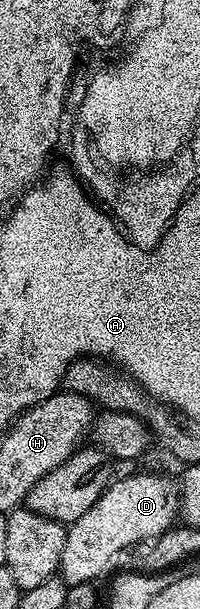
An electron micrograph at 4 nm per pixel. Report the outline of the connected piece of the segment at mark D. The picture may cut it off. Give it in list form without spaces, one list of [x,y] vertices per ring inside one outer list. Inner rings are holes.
[[[134,473],[131,477],[111,480],[106,490],[72,522],[64,539],[64,555],[60,559],[60,576],[67,586],[79,585],[85,581],[97,582],[97,577],[108,570],[108,558],[115,551],[135,545],[149,537],[163,533],[175,524],[180,509],[180,493],[166,477],[158,473]]]

